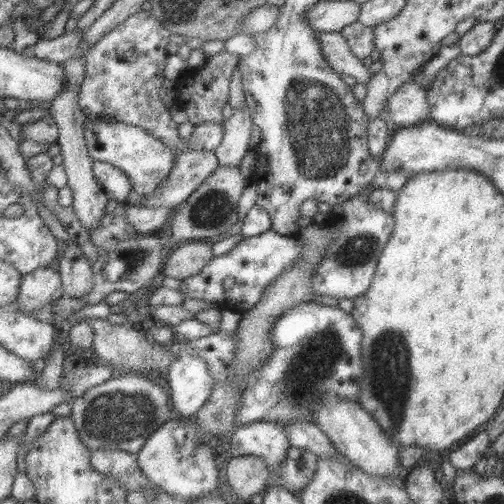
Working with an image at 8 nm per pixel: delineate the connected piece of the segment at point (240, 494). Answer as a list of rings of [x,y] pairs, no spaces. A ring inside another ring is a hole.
[[[251,455],[230,456],[227,461],[225,478],[239,500],[248,502],[254,494],[261,493],[269,484],[266,464]]]

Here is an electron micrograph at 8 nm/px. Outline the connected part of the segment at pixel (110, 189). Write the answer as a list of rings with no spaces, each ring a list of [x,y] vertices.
[[[93,161],[92,173],[109,199],[125,201],[132,186],[123,171],[105,162]]]

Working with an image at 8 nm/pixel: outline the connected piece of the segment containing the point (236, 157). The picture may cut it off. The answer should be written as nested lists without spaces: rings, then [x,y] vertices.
[[[247,108],[232,109],[232,114],[223,122],[223,136],[212,154],[219,165],[239,165],[249,151],[249,138],[253,128]]]

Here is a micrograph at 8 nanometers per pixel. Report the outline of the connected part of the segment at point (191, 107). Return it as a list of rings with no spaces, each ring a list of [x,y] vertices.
[[[221,51],[215,56],[206,58],[203,68],[191,69],[181,73],[175,80],[176,100],[181,105],[187,116],[187,120],[192,125],[198,125],[200,122],[211,121],[212,123],[223,122],[221,120],[220,110],[227,103],[227,92],[229,92],[229,80],[232,72],[237,67],[239,57],[229,52]]]

